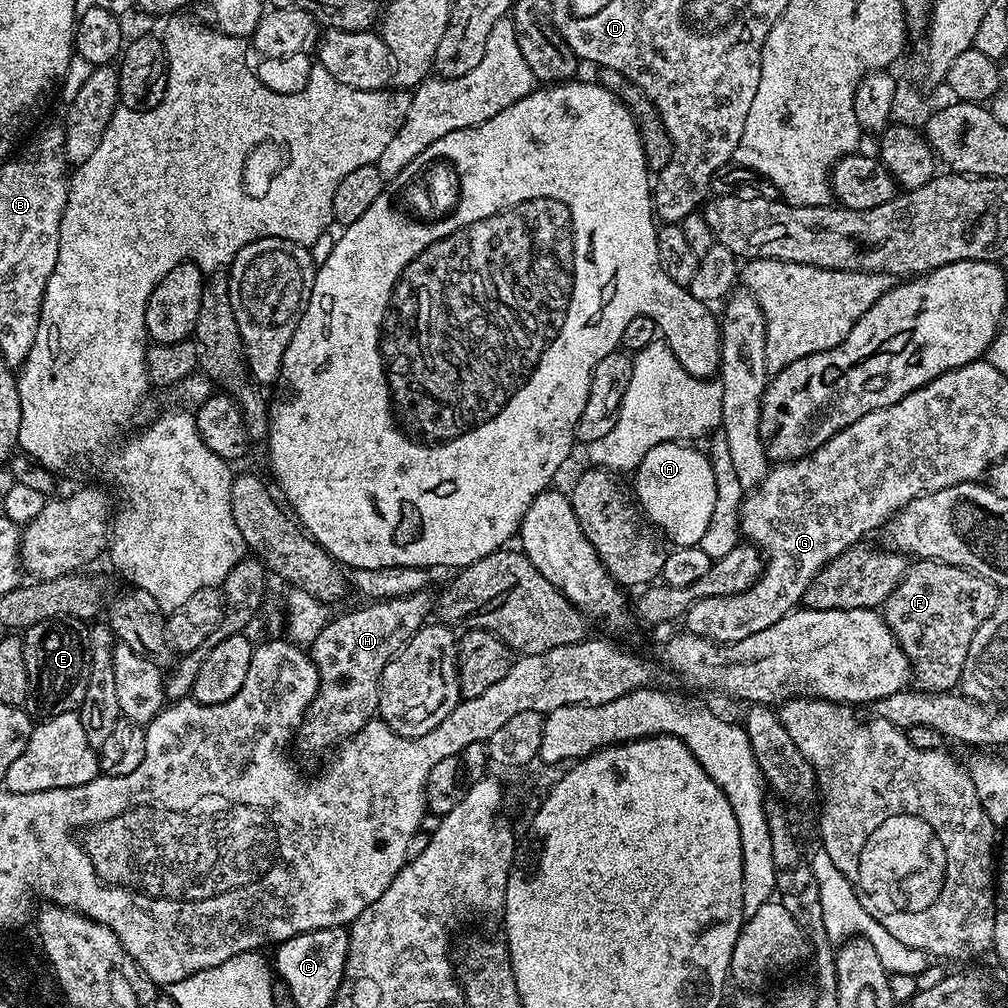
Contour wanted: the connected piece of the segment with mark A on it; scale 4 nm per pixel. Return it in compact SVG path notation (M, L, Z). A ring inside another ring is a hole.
M684 442L659 444L654 446L654 450L650 450L650 454L646 454L646 458L642 458L642 462L634 469L635 476L634 492L641 501L660 500L663 496L668 496L668 536L673 540L671 543L682 548L699 545L702 534L706 534L706 526L710 526L716 497L714 470L707 455L701 449L699 452L696 446L689 446Z

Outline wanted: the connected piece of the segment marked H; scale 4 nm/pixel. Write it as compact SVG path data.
M427 591L415 592L409 596L396 596L393 600L368 602L365 608L356 608L353 612L344 612L341 616L333 615L310 645L310 655L318 670L318 690L310 702L300 727L294 733L295 743L300 743L304 752L324 752L335 749L349 740L362 726L366 726L377 715L380 706L380 679L382 670L410 642L412 635L423 628L428 615L433 615L434 600Z

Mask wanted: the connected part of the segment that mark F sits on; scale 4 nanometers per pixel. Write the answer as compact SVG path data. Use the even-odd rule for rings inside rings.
M917 559L915 563L909 567L890 598L884 601L882 615L912 666L915 683L920 683L917 685L925 692L951 692L960 683L960 675L966 666L966 654L978 626L982 626L982 622L994 614L1002 599L1002 592L995 584L971 572L969 568L950 566L937 560Z

